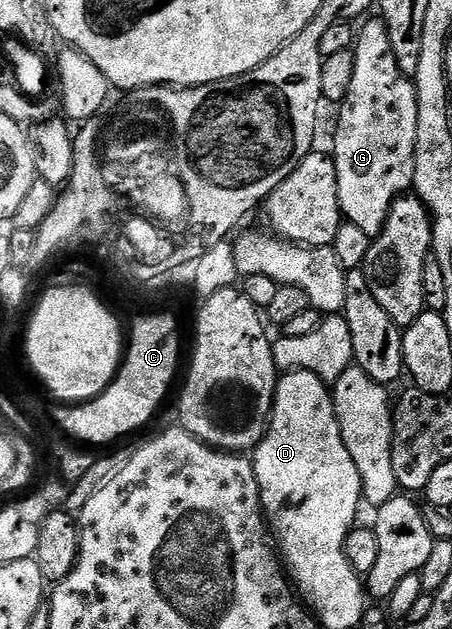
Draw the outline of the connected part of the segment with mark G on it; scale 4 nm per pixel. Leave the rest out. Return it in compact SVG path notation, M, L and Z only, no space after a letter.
M367 18L357 32L354 46L356 73L352 73L352 85L348 85L348 97L337 108L338 128L334 131L334 164L340 209L345 222L350 223L365 237L378 235L384 229L384 221L392 205L414 185L414 158L418 140L418 89L396 65L392 53L392 41L388 41L388 29L381 18Z

